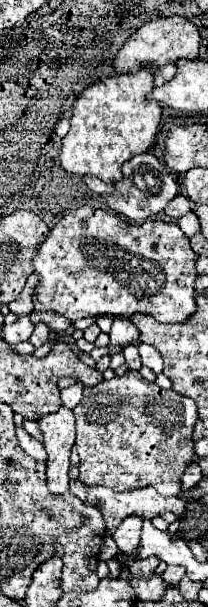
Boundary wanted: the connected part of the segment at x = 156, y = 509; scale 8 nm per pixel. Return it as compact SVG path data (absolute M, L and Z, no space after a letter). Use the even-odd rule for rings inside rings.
M71 481L71 493L75 497L79 497L83 503L89 503L89 505L93 505L93 507L97 507L101 511L101 515L105 519L105 525L107 525L107 533L115 533L115 529L121 525L121 521L125 517L131 517L131 515L137 515L141 519L153 519L153 517L161 515L163 511L173 511L175 515L181 517L185 507L187 507L187 501L183 497L163 497L153 489L115 493L115 491L109 491L107 487L89 487L89 485L81 483L81 481Z

